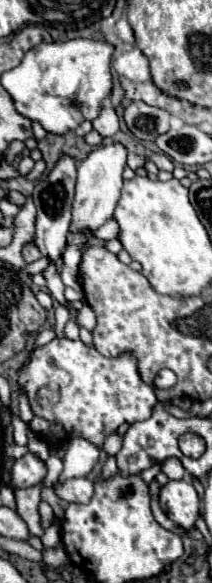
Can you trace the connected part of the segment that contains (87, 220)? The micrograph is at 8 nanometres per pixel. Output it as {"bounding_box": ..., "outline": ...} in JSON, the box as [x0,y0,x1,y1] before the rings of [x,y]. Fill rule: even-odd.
{"bounding_box":[72,143,128,229],"outline":[[[122,143],[98,145],[88,153],[88,157],[78,165],[78,179],[76,179],[76,197],[72,207],[72,227],[80,229],[96,229],[112,219],[116,209],[120,189],[122,189],[122,171],[126,167],[128,151]]]}

